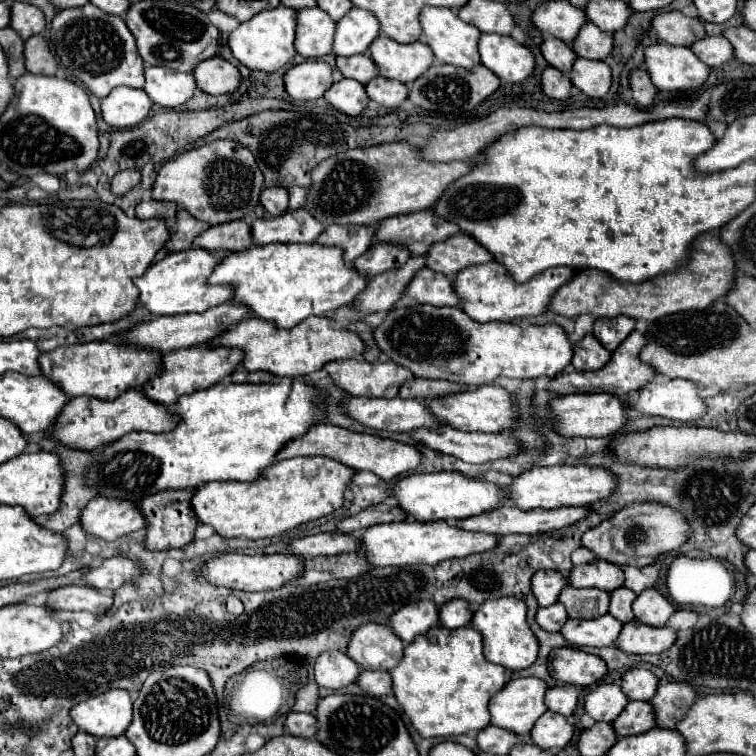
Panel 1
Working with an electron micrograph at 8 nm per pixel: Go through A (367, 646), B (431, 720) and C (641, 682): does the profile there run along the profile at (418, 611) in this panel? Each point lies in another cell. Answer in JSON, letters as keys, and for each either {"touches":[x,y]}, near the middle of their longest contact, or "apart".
{"A":{"touches":[396,634]},"B":{"touches":[421,634]},"C":"apart"}

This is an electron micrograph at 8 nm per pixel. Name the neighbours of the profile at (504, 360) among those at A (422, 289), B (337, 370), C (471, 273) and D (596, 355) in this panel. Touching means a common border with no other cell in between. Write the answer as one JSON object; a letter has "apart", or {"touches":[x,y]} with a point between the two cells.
{"A":{"touches":[434,305]},"B":{"touches":[404,366]},"C":{"touches":[484,322]},"D":{"touches":[573,353]}}

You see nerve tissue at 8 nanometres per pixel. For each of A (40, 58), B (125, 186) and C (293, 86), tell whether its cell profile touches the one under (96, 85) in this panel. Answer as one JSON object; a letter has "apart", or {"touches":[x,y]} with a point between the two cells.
{"A":{"touches":[50,51]},"B":"apart","C":"apart"}

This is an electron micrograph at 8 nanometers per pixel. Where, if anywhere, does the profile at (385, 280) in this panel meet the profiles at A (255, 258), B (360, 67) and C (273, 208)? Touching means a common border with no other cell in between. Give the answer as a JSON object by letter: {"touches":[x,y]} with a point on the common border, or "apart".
{"A":{"touches":[362,291]},"B":"apart","C":"apart"}

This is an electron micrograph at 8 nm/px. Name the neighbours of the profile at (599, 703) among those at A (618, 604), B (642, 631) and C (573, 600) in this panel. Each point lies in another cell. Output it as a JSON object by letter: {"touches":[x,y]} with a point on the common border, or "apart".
{"A":"apart","B":"apart","C":"apart"}

